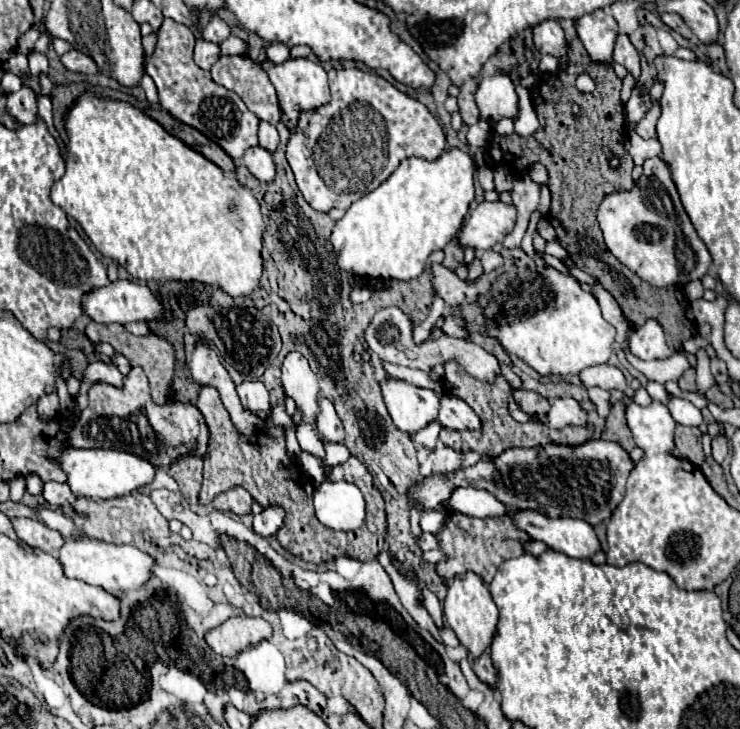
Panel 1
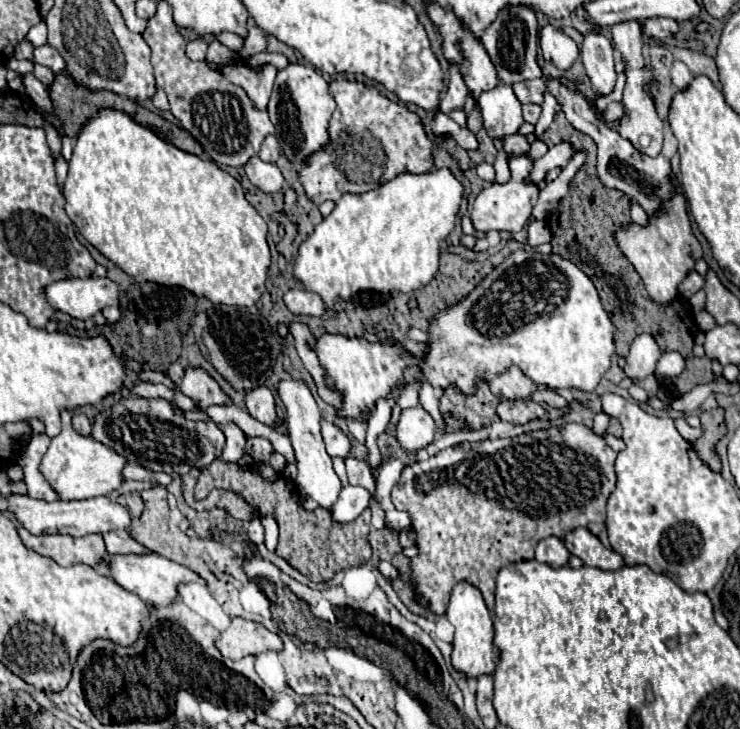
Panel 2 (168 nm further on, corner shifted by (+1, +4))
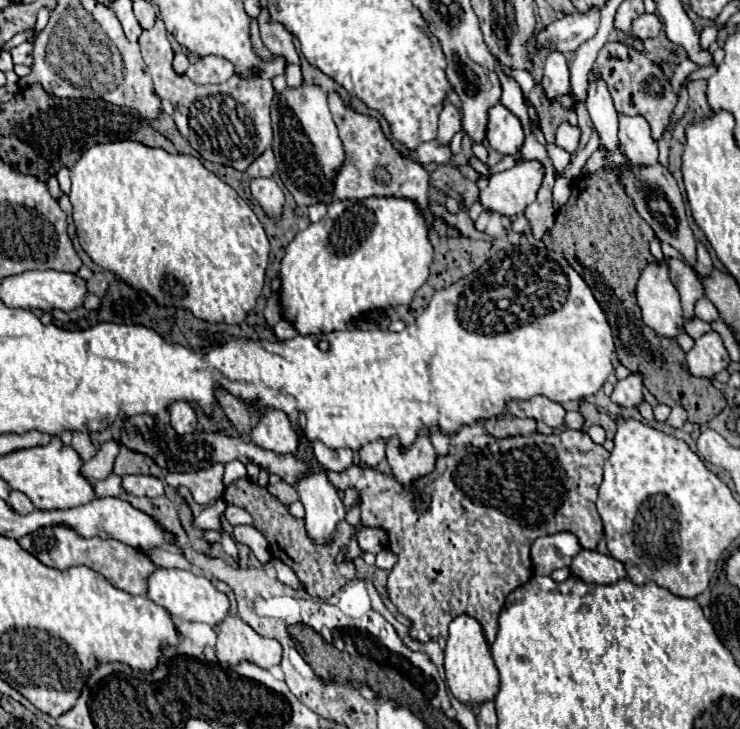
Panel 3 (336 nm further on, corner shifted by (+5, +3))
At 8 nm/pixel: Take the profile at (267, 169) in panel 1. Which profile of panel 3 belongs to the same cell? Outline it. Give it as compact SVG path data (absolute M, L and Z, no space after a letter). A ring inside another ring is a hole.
M263 177L251 179L251 193L269 217L273 219L281 217L285 195L273 179L263 179Z

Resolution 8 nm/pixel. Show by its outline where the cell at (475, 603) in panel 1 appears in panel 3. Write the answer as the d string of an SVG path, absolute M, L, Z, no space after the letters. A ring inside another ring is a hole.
M459 615L449 625L449 637L445 647L445 677L451 693L465 705L483 705L495 699L499 693L499 673L493 663L489 645L483 637L481 625L467 615Z

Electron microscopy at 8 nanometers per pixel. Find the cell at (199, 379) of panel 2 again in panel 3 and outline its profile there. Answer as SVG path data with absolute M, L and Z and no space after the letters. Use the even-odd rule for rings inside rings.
M177 401L171 405L169 409L169 423L173 425L173 429L181 435L185 433L193 433L195 427L197 427L197 415L195 415L195 409L189 405L189 403L183 403L183 401Z

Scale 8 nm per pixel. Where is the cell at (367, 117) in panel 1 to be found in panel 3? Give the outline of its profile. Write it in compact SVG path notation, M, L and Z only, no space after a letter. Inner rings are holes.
M337 93L329 95L329 109L333 115L333 121L339 129L339 137L345 147L347 161L339 169L335 177L335 191L333 195L337 199L367 199L367 197L405 197L409 201L415 201L417 207L421 209L421 215L425 221L437 231L441 239L451 239L451 237L461 237L461 233L445 223L441 217L435 217L429 211L429 197L427 197L427 187L429 187L429 173L415 161L403 159L397 149L391 147L391 143L385 139L379 123L371 117L359 115L353 109L349 109Z

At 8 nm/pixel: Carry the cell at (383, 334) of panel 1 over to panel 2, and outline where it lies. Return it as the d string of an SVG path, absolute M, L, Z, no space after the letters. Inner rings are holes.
M509 366L501 376L495 376L489 384L491 392L499 398L529 398L529 394L537 388L517 366Z

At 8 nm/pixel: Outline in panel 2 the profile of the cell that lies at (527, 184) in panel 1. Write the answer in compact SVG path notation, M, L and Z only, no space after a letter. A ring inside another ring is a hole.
M563 142L563 144L551 146L549 152L547 152L543 158L535 160L531 174L527 176L527 182L531 182L531 184L539 184L541 180L545 180L547 172L555 170L557 166L567 166L567 162L571 160L571 156L573 156L573 150L571 150L569 144Z

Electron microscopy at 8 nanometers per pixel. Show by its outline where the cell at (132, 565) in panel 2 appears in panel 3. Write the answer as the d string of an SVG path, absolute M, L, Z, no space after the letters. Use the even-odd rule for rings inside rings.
M157 569L149 577L147 597L157 605L165 607L173 617L179 617L183 621L207 623L211 627L217 627L229 615L229 607L231 607L229 597L217 591L207 577L195 575L193 571L181 571L181 569Z

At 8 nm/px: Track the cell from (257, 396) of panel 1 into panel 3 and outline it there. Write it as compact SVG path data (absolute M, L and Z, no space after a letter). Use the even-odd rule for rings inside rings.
M269 409L257 427L251 431L251 439L261 449L269 449L277 455L297 453L297 433L293 431L287 415L283 411Z

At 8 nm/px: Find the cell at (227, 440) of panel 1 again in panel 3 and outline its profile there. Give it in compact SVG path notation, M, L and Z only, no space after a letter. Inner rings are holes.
M239 479L235 483L231 483L227 489L227 503L231 505L237 505L237 507L243 507L245 511L249 511L253 515L253 527L263 533L263 537L269 541L269 551L275 559L281 559L285 565L289 565L301 583L305 583L307 587L307 593L311 597L319 597L319 599L329 599L331 595L335 595L347 581L351 581L355 577L355 565L353 563L341 563L337 565L335 563L335 557L337 553L351 541L355 529L347 523L347 521L341 521L337 525L337 531L335 531L335 539L331 545L315 545L307 533L305 533L305 527L303 527L303 519L295 519L289 509L279 501L275 499L267 489L259 487L257 483L251 483L249 479Z

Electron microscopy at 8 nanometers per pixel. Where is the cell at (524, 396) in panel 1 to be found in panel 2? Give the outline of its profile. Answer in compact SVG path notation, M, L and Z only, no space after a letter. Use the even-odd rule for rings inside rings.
M501 400L497 406L497 414L503 422L525 424L535 418L543 418L545 410L541 404L533 400Z

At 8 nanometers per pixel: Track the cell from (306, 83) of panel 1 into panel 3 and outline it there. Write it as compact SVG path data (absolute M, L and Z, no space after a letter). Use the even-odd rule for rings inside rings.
M303 83L299 89L289 87L273 97L271 121L277 173L285 189L293 195L299 207L309 207L315 203L329 205L335 199L333 177L345 163L345 153L327 107L327 95L319 87L307 83Z

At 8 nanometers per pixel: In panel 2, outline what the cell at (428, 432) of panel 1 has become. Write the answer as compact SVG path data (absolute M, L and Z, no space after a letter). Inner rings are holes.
M405 452L403 458L397 458L385 464L379 478L377 478L377 500L383 504L383 500L389 498L389 492L399 480L401 468L407 464L413 464L417 460L417 452Z

